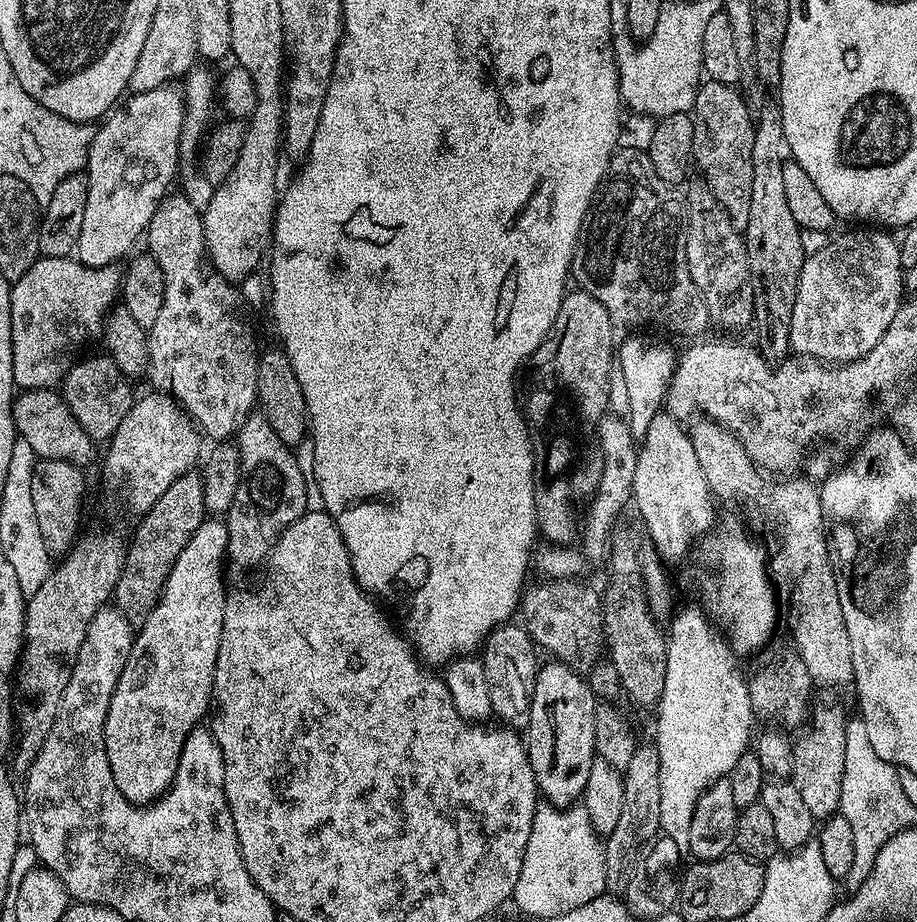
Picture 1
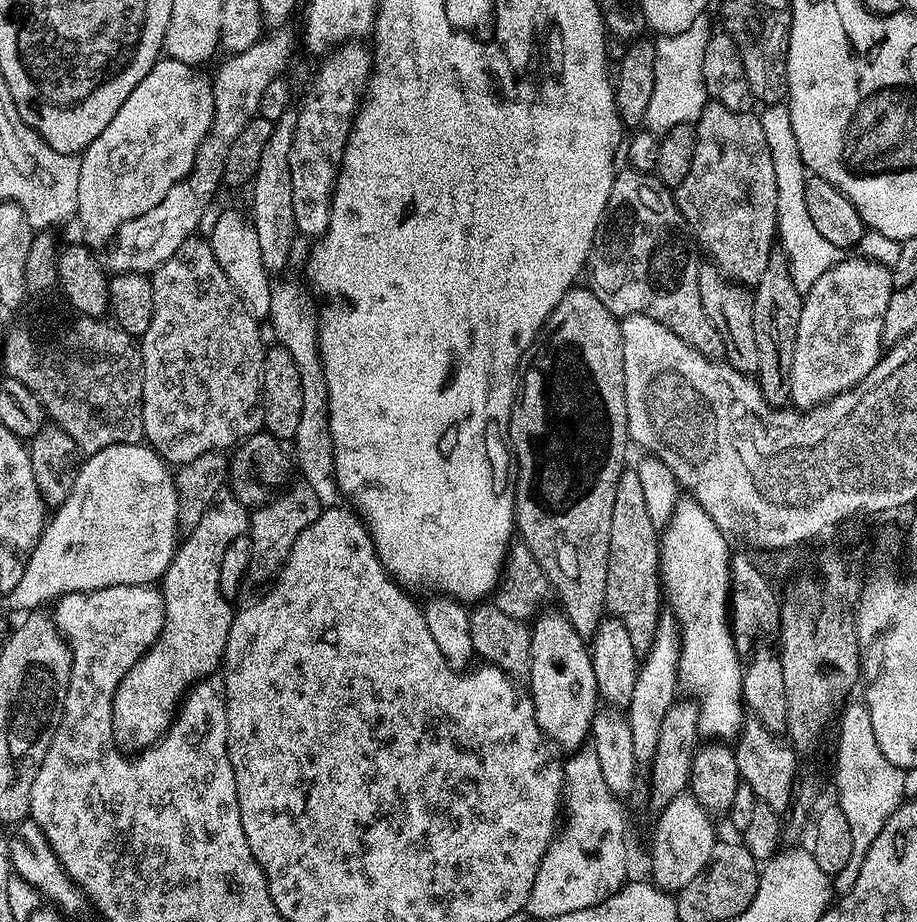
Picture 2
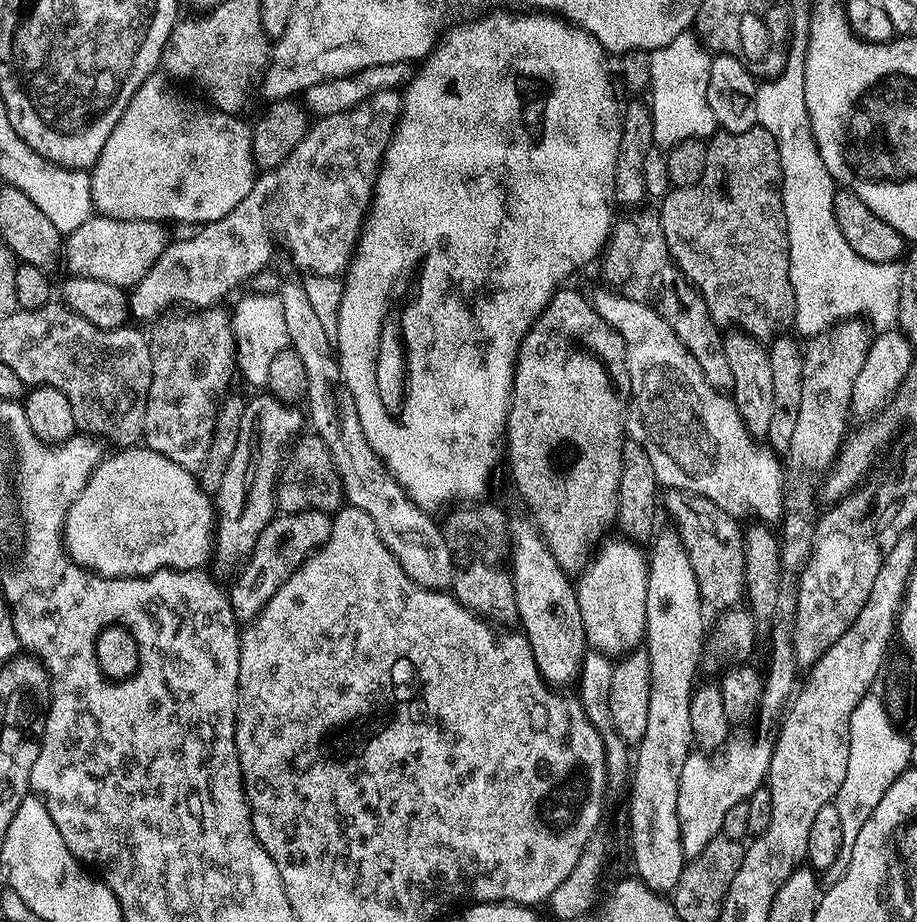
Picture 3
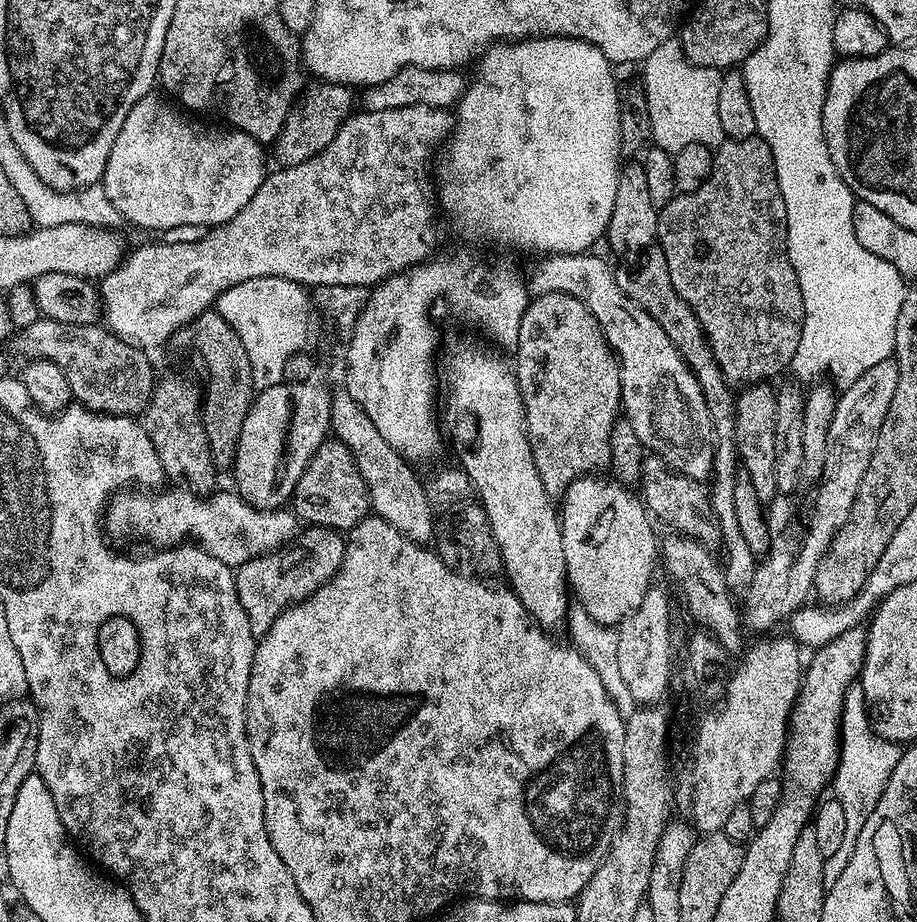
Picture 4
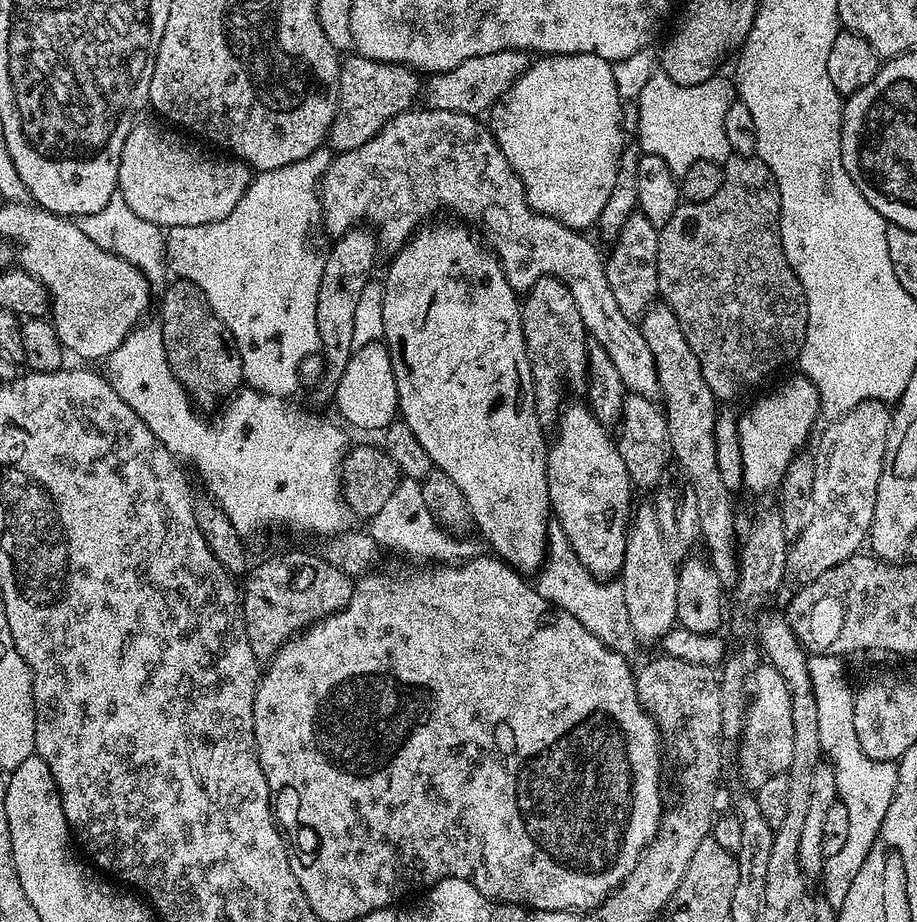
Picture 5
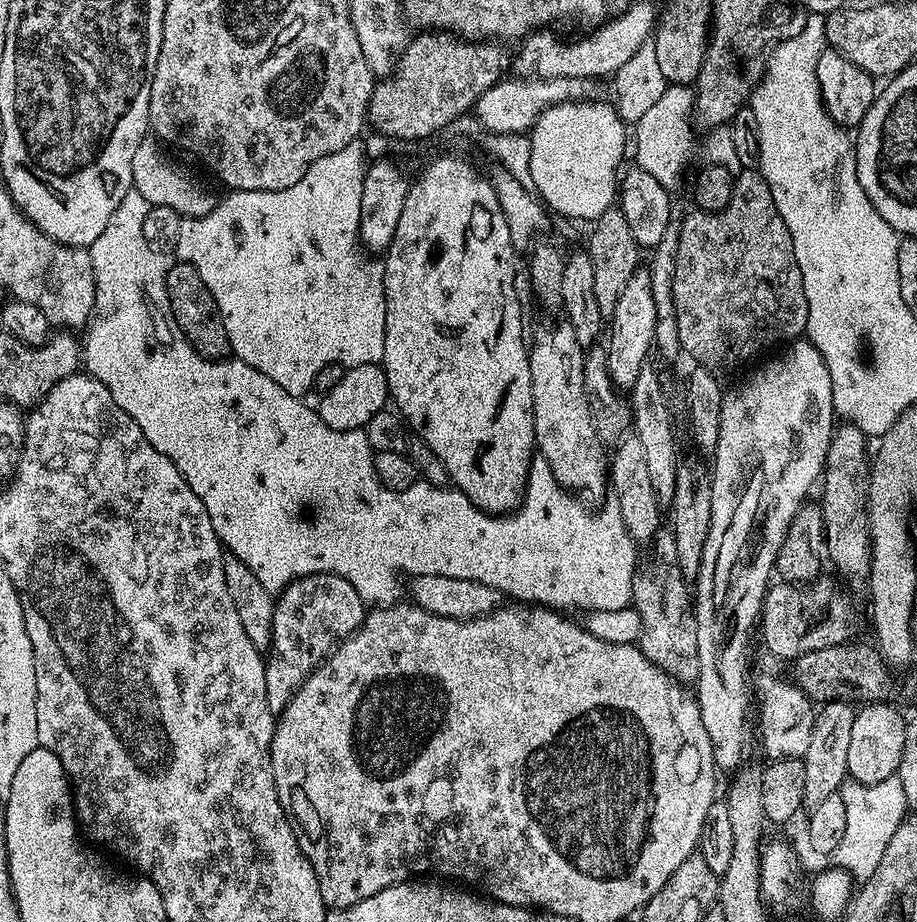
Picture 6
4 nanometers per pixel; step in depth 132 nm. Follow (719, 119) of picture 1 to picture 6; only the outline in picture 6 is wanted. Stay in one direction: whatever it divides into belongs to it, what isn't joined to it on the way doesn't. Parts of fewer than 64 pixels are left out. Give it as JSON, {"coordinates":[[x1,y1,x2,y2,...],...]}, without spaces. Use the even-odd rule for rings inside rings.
{"coordinates":[[744,170,739,173,734,179,734,194,730,198,730,202,725,206,721,212,702,212,699,210,692,210,692,213,685,218,681,226,678,226,678,231,680,237,678,238,678,250,676,251,676,269,674,270,674,278,672,279,672,297,674,298,674,310,676,311,676,321,678,322,678,338,680,339,680,347,682,349,683,355,688,355,690,359,696,360,695,362,699,367,710,370,711,372,717,374,725,374,731,368,740,368,743,366,747,360,752,360,755,356,763,357,765,354,763,352,768,352,771,348,776,348,779,344,784,344,783,346,791,345,793,342,799,341,801,337,807,333,808,330,808,303,806,302,806,294,804,293,804,287,802,286,802,274,800,273,800,267,796,261,796,255,794,254,794,242,790,238,790,230,786,226,786,222,782,222,782,214,778,214,776,209,776,203,774,202,774,194,770,190,770,186,766,182,766,178,759,170]]}

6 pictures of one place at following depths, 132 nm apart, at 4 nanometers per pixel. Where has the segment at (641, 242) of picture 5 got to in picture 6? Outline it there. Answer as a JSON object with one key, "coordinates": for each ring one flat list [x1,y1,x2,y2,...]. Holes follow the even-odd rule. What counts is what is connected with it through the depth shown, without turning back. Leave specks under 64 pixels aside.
{"coordinates":[[633,278,626,284,617,304,610,315,612,341,606,344,608,354,608,373,613,384,620,390,631,390,638,379,638,372,649,363,648,351,653,351,656,343,656,323,658,310,654,304,654,290,651,279]]}

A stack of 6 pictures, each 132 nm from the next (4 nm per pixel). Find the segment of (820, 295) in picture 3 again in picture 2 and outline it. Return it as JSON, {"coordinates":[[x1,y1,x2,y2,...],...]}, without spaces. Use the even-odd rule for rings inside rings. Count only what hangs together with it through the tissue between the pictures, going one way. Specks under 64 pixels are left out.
{"coordinates":[[787,103,770,104,763,111,759,113,762,134,766,134,766,142,770,145,770,158,774,158,774,182,778,185,778,244,788,260,794,286,803,294,814,286,814,282,818,282,818,278,822,278,822,274,826,274,826,270,830,270,830,266,842,259,842,252,834,246,834,242,826,242,826,238,818,234,818,229,806,211,806,169,802,154,798,154,798,138,794,138,794,126,790,126]]}

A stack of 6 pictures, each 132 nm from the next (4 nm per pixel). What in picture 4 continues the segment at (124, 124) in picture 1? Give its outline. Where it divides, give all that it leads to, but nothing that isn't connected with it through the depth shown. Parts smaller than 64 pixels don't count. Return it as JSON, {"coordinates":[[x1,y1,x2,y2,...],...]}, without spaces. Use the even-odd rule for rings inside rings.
{"coordinates":[[156,95,144,96,133,106,130,114,126,114,126,122,122,122,122,130,118,130,118,138,114,138,114,146,110,146,110,158,106,158,102,181,105,198,116,207,118,215,125,216,140,228,153,228,157,234,174,226,198,226,208,230,226,223,246,206,246,202,250,202,250,198,254,198,258,186,264,181,265,149,245,132,223,127,207,128,163,95]]}

